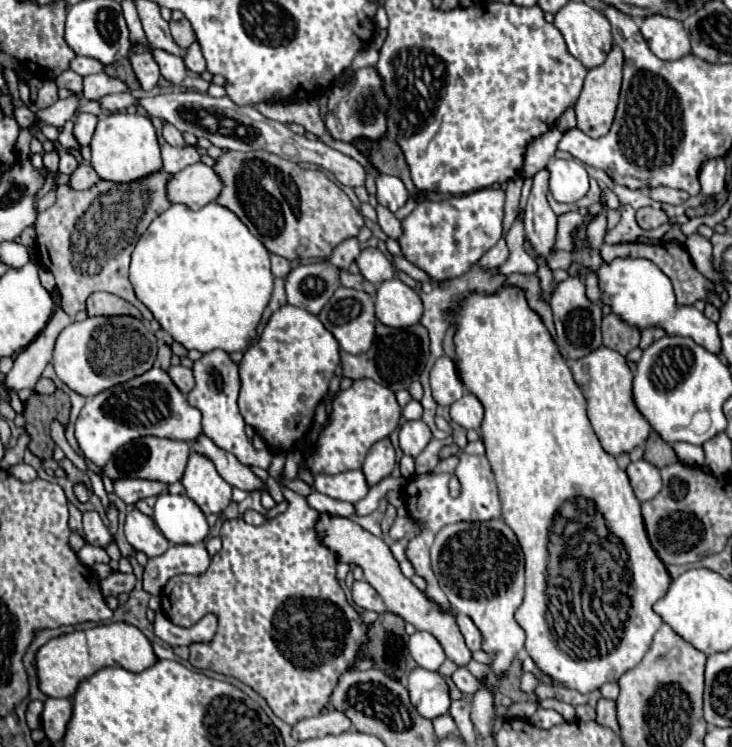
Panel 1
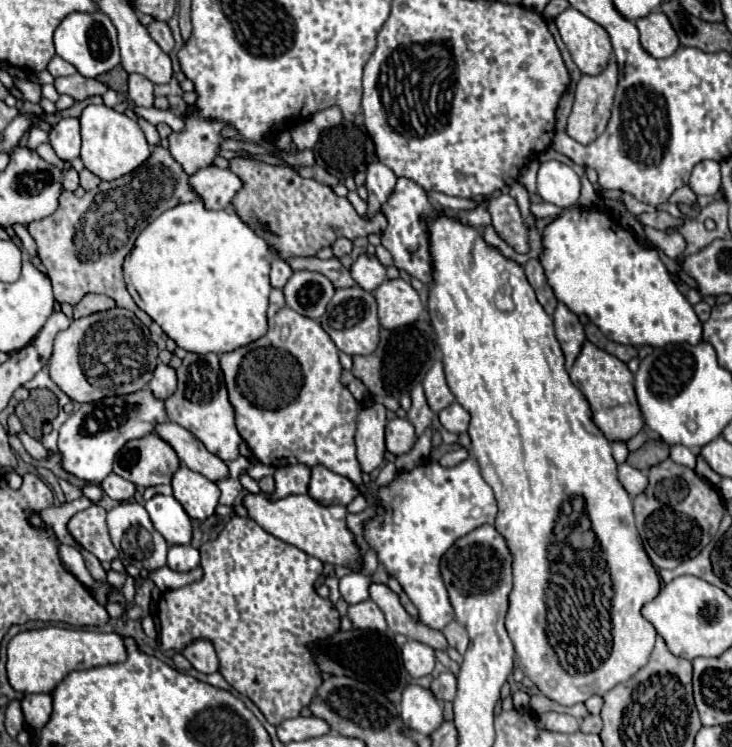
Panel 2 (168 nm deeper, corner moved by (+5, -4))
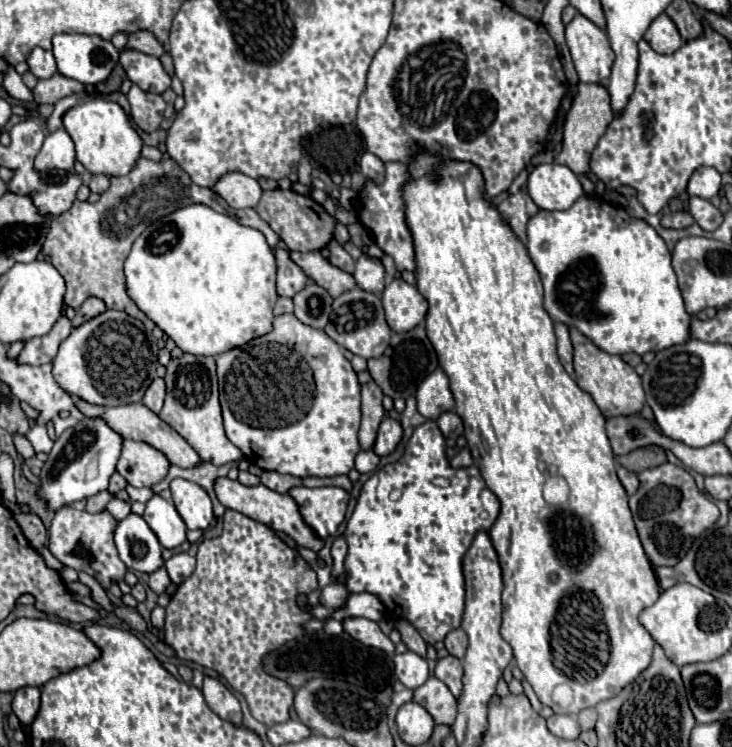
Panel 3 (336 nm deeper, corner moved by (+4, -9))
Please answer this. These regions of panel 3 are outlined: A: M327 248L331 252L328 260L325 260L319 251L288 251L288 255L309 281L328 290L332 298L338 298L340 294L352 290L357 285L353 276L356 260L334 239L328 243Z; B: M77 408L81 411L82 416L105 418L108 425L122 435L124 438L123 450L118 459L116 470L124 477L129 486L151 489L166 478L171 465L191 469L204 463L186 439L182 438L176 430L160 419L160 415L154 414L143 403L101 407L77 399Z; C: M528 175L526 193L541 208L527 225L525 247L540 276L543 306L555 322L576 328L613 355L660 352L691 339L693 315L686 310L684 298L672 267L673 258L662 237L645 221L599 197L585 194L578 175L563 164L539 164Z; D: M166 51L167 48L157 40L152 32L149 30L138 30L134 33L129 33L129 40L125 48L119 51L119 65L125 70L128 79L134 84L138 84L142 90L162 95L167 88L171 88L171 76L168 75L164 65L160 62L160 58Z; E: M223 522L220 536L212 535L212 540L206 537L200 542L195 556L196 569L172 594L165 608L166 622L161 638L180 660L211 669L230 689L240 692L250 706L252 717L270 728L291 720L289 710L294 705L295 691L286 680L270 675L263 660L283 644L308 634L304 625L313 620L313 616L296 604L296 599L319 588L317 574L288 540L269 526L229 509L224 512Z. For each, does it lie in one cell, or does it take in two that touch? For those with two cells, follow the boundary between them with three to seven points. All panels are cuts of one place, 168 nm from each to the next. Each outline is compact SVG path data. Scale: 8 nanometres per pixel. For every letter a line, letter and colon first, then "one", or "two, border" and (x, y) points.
A: two, border (328, 260), (340, 268), (352, 274)
B: two, border (124, 439), (141, 440), (153, 445), (163, 454), (170, 465)
C: two, border (584, 194), (566, 209), (540, 209)
D: two, border (125, 47), (135, 48), (159, 59)
E: one

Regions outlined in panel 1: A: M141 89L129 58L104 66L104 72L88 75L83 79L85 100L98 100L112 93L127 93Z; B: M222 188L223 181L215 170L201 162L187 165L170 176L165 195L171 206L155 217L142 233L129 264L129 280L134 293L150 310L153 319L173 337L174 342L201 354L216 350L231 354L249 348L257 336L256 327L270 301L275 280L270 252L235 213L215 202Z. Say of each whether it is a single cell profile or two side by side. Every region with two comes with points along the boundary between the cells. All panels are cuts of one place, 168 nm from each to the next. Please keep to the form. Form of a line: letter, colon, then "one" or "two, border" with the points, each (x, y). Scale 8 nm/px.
A: two, border (104, 72), (109, 76), (119, 78), (131, 89)
B: two, border (214, 202), (208, 202), (196, 209), (178, 203), (171, 205)

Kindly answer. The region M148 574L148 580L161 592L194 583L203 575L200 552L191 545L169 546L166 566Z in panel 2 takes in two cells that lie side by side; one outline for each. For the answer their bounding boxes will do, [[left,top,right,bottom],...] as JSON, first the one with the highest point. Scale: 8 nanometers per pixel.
[[166,545,200,571],[148,566,203,592]]

